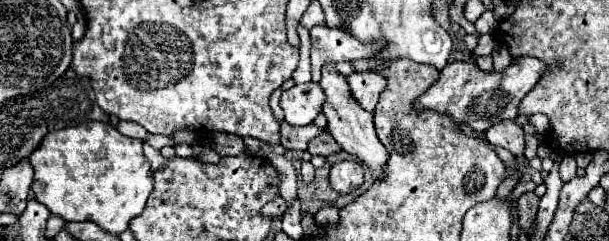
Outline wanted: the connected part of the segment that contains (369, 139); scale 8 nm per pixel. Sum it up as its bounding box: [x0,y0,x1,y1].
[320,64,388,180]

